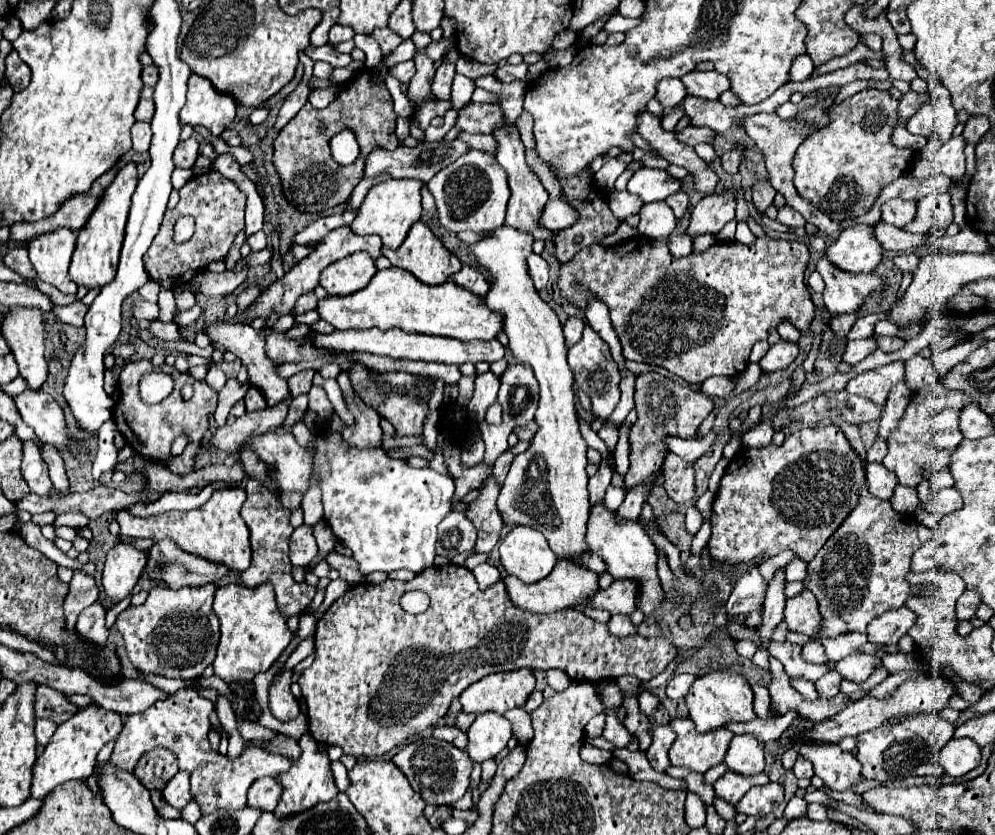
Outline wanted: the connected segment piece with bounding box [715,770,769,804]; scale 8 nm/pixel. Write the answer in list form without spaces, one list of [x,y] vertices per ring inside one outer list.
[[[727,770],[717,782],[715,782],[715,792],[727,800],[729,804],[737,804],[741,800],[741,796],[745,796],[745,792],[753,786],[761,786],[761,784],[767,784],[769,778],[765,772],[761,774],[755,774],[755,776],[743,776],[743,774],[737,774],[737,772],[731,772]]]

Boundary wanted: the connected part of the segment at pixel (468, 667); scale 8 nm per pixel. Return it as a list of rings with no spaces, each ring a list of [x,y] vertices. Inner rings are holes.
[[[445,564],[423,570],[411,582],[363,582],[339,596],[317,622],[315,662],[299,676],[299,682],[307,702],[309,734],[313,740],[325,746],[341,746],[345,754],[357,758],[377,758],[395,746],[407,744],[411,734],[419,734],[433,726],[447,714],[451,700],[459,698],[467,686],[487,674],[517,668],[557,668],[577,682],[615,680],[623,674],[647,682],[663,672],[675,656],[677,648],[663,638],[643,638],[639,634],[617,638],[607,630],[607,624],[587,618],[577,608],[565,608],[551,614],[525,612],[509,602],[503,582],[495,582],[487,590],[481,590],[471,570],[457,564]],[[407,590],[421,590],[431,598],[431,604],[423,614],[407,614],[399,606],[399,598]]]

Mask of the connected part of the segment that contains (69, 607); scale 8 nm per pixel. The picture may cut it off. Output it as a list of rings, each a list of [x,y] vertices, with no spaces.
[[[75,572],[73,580],[71,580],[69,596],[65,598],[67,628],[75,628],[77,614],[81,614],[81,610],[85,610],[85,606],[91,606],[93,602],[97,602],[97,598],[99,598],[99,586],[95,584],[95,580],[81,572]]]

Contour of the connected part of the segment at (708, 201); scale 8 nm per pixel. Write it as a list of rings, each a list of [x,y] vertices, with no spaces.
[[[733,190],[705,196],[691,212],[691,224],[687,234],[695,238],[697,234],[713,234],[721,230],[727,222],[735,220],[735,204],[737,194]]]

